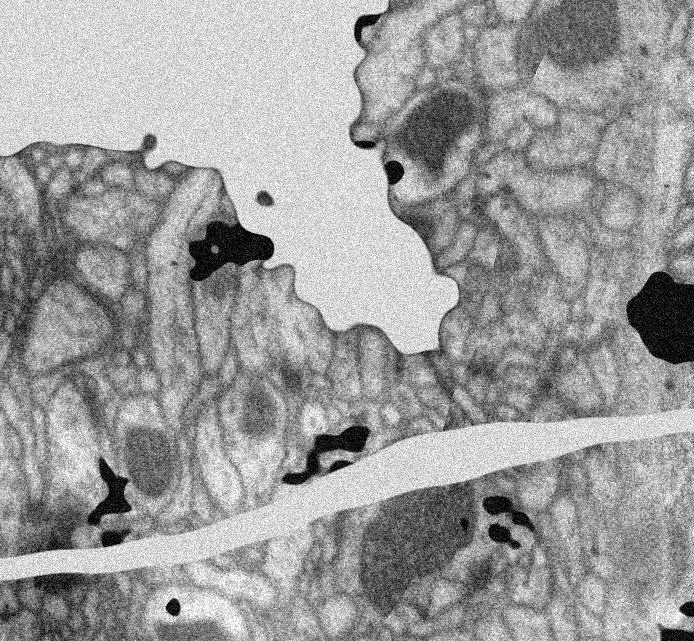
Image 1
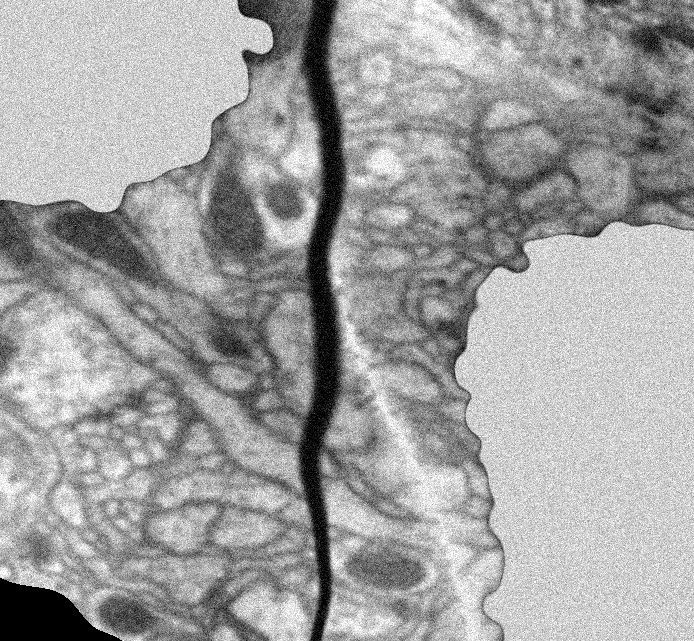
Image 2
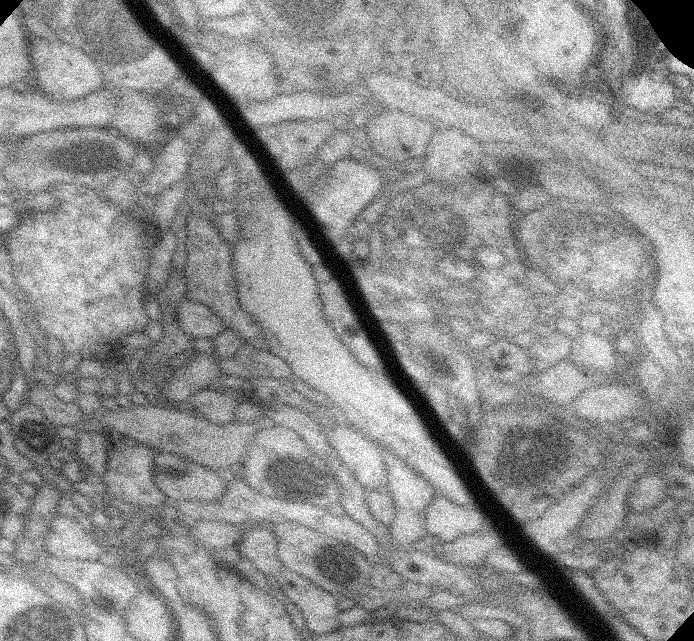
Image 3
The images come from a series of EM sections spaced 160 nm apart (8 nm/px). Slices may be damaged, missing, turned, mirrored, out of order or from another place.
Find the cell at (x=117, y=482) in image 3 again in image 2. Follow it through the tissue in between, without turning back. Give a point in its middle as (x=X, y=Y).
(x=183, y=532)

